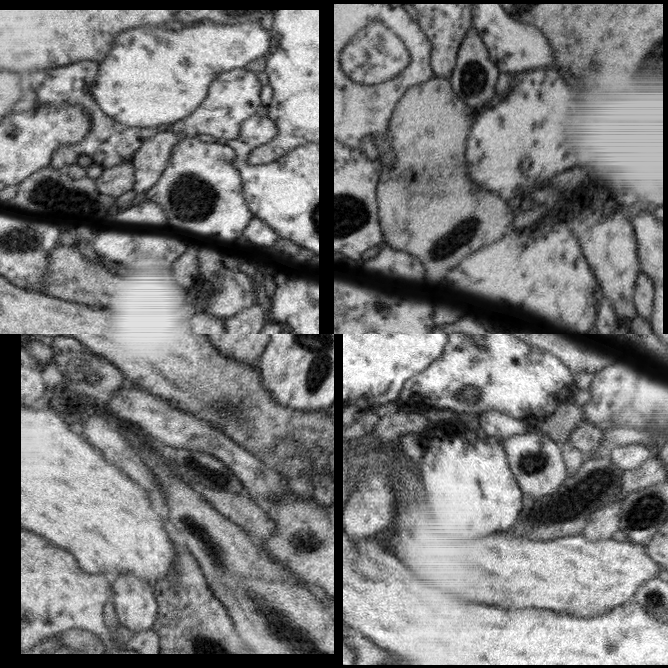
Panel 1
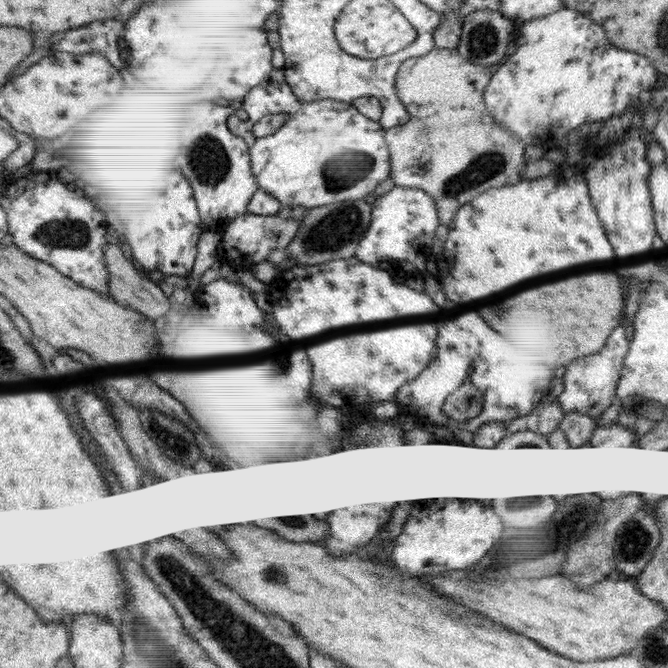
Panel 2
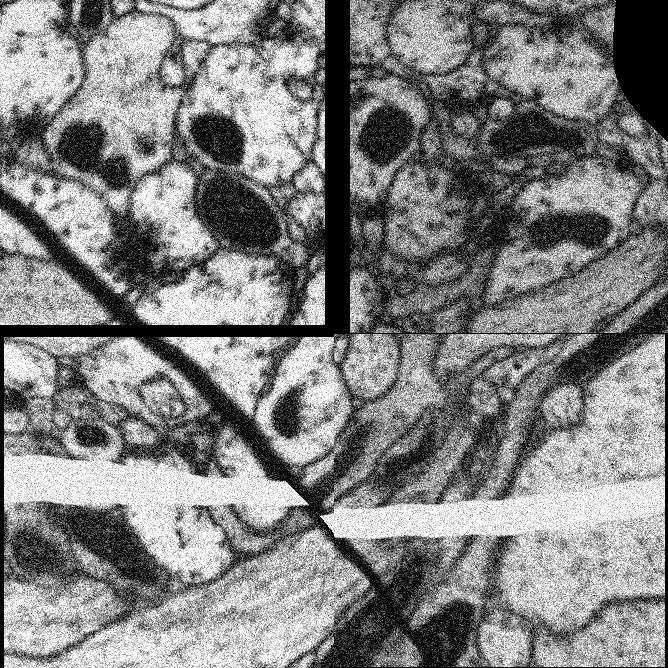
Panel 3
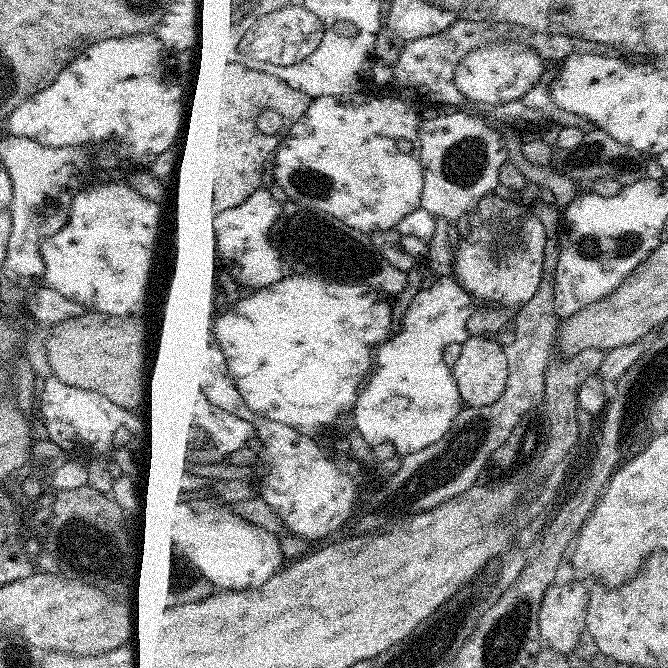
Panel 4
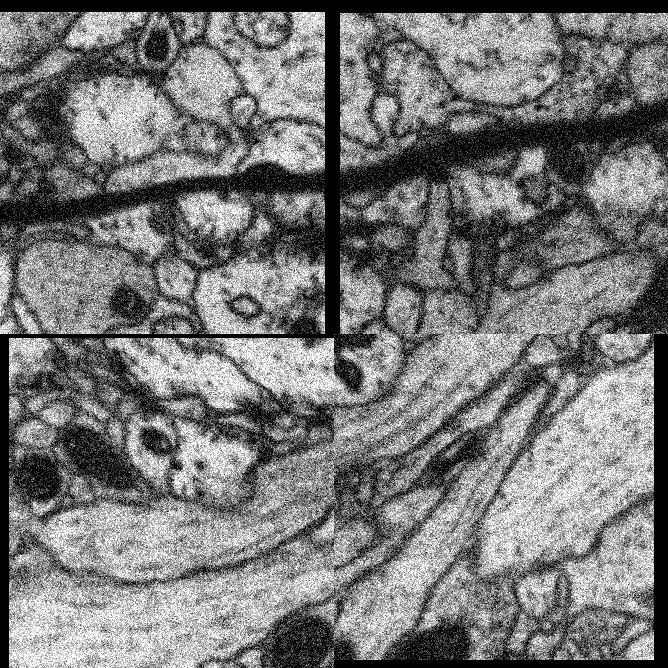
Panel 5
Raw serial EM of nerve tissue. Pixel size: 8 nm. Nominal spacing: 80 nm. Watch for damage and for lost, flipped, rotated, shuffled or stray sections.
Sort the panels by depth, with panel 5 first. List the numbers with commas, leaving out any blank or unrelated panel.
5, 1, 2, 3, 4

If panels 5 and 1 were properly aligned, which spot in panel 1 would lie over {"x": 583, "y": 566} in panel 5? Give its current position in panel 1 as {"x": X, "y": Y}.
{"x": 88, "y": 588}

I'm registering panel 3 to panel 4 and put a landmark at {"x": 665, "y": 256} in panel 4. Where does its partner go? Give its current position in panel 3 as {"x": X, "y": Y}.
{"x": 631, "y": 248}

